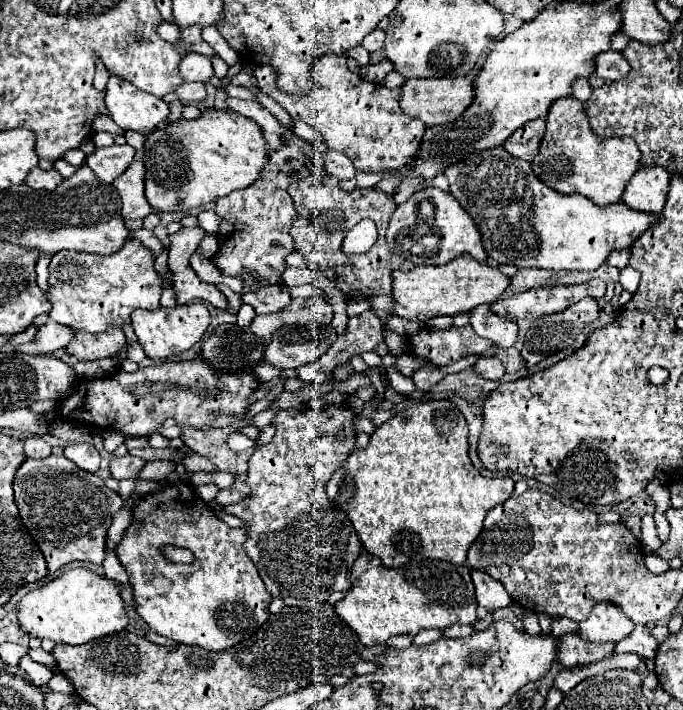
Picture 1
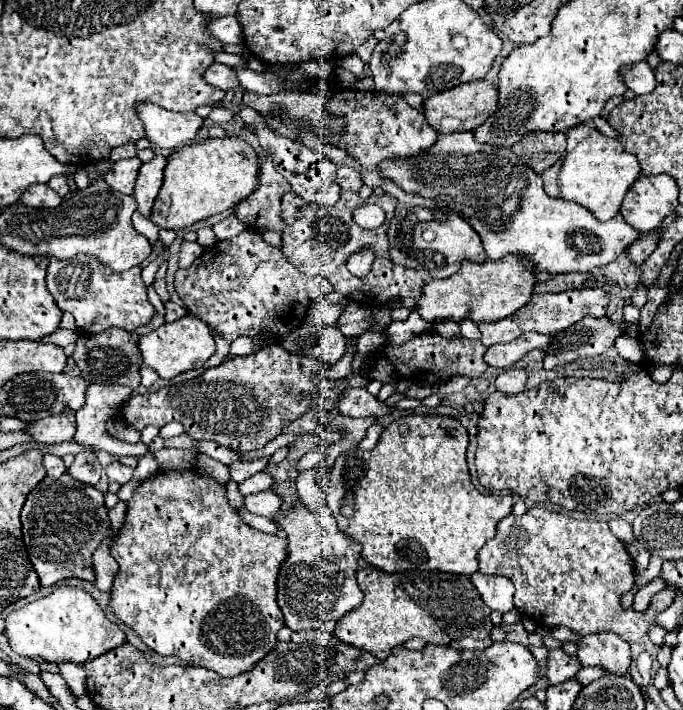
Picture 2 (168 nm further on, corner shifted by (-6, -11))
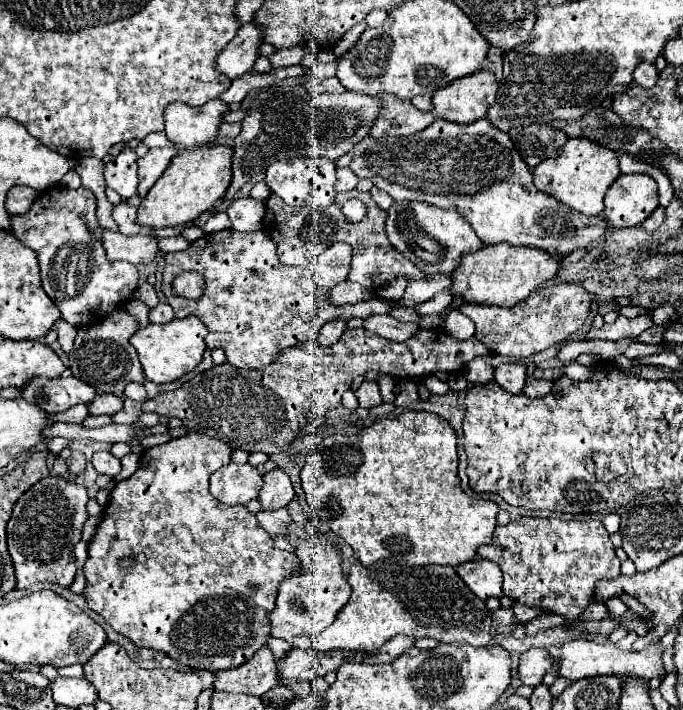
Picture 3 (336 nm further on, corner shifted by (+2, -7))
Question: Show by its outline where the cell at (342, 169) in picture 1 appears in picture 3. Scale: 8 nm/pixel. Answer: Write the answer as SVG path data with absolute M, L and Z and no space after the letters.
M347 168L337 170L337 182L335 182L337 192L349 192L357 186L357 182L359 182L359 178L351 170L347 170Z

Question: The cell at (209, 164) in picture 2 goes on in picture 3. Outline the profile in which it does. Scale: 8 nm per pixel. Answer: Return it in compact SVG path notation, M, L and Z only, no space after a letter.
M197 146L183 148L163 176L155 182L151 192L143 198L137 208L137 222L151 228L167 228L167 226L185 226L195 222L201 214L205 214L217 200L221 200L231 184L231 160L233 148L229 146Z

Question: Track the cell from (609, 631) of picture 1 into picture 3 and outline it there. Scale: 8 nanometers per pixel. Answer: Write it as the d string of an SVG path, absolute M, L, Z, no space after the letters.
M573 640L573 642L565 642L563 648L551 646L549 652L553 658L561 660L559 674L573 682L581 678L589 678L589 676L599 676L599 674L613 674L625 680L629 678L651 680L653 676L665 674L665 668L661 662L661 650L655 650L655 648L645 648L641 652L623 652L619 648L609 648L609 646L601 646L601 644L587 642L587 640Z

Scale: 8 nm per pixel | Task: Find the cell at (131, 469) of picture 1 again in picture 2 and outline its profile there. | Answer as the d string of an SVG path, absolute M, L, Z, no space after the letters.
M119 460L111 462L107 466L107 476L111 482L119 482L119 484L125 484L131 480L131 474L133 474L133 468L131 466L123 466Z

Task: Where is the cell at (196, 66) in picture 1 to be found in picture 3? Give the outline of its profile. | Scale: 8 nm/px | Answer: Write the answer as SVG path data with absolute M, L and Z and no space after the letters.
M253 22L241 26L239 34L219 54L217 66L215 66L217 72L225 74L229 80L235 80L245 72L249 72L257 58L257 48L261 44L259 36L261 32Z

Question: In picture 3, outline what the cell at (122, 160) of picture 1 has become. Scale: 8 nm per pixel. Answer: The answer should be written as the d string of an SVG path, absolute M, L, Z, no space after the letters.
M125 146L119 156L111 158L105 164L105 182L113 188L119 196L131 198L137 194L137 154L133 148Z

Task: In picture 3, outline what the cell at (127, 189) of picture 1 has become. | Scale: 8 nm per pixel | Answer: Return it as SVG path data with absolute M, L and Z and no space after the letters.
M155 148L149 150L145 156L141 156L137 160L137 174L139 174L139 196L145 198L145 194L149 192L149 188L159 180L159 176L165 172L165 168L169 166L171 158L177 156L179 150L173 148Z

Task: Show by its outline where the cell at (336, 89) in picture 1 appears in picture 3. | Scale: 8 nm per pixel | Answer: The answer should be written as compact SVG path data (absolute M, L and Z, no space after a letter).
M377 94L381 102L381 112L377 114L369 136L385 138L385 136L411 136L427 128L435 116L431 112L421 112L411 106L407 100L399 100L391 94Z

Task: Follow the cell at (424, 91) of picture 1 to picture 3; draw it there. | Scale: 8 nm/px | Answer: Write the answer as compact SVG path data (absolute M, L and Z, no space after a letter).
M477 70L437 90L431 96L433 112L449 122L471 124L487 114L487 108L495 102L497 88L499 84L491 72Z

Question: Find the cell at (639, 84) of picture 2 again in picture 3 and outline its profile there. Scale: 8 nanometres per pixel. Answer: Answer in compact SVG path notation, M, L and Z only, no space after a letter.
M641 62L635 72L633 72L633 80L637 82L637 86L641 88L653 88L657 82L657 68L653 64Z

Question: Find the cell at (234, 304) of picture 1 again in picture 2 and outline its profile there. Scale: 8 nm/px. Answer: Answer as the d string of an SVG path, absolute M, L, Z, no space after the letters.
M245 230L235 238L215 242L189 268L179 268L175 272L175 290L189 314L203 318L203 322L207 322L209 328L227 342L233 342L239 336L249 336L255 340L257 348L267 348L271 342L281 344L293 328L299 328L303 324L305 310L311 306L307 292L309 278L295 268L295 236L291 236L291 240L287 240L287 232L283 232L281 236L283 252L281 248L267 244L257 230Z

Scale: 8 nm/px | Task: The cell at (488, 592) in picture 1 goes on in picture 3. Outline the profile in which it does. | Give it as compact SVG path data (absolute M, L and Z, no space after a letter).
M471 560L461 566L457 566L457 574L461 580L469 586L473 594L477 594L481 600L487 600L491 596L501 596L501 568L487 560Z

